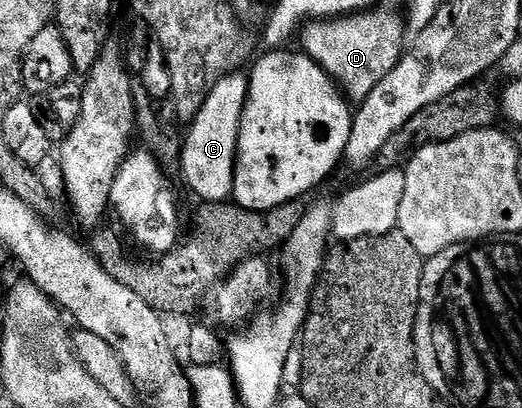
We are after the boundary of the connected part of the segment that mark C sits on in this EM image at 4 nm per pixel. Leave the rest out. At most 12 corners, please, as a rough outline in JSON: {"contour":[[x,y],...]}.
{"contour":[[227,73],[185,134],[181,176],[202,203],[233,196],[250,80]]}

